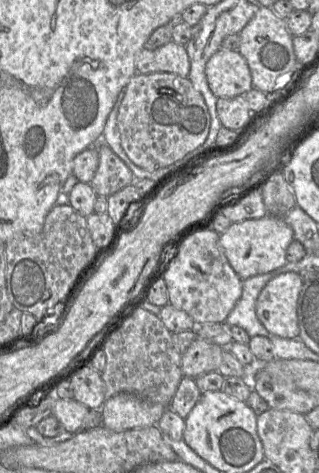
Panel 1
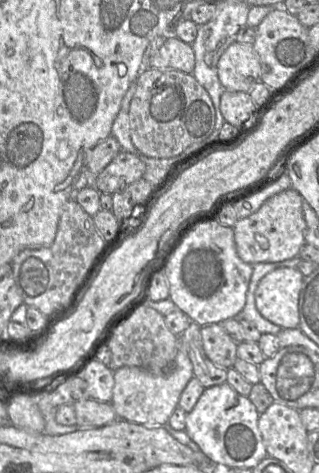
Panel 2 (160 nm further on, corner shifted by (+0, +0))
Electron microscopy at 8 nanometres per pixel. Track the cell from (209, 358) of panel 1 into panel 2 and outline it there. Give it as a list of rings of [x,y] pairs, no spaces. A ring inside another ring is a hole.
[[[219,323],[201,326],[203,349],[207,357],[224,369],[233,367],[237,359],[237,345]]]

